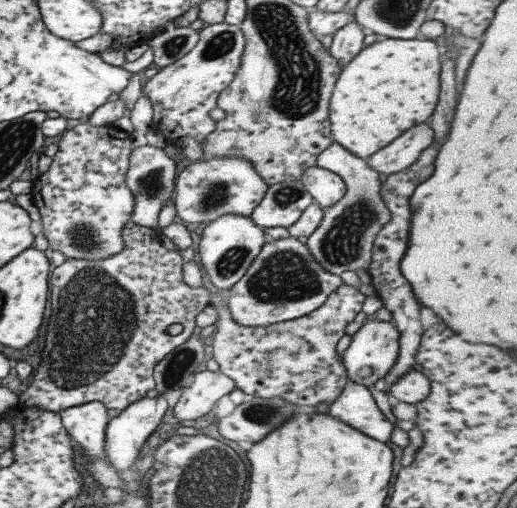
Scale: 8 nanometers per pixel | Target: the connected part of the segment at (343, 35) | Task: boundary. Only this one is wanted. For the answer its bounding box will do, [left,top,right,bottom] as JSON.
[329,21,367,62]

